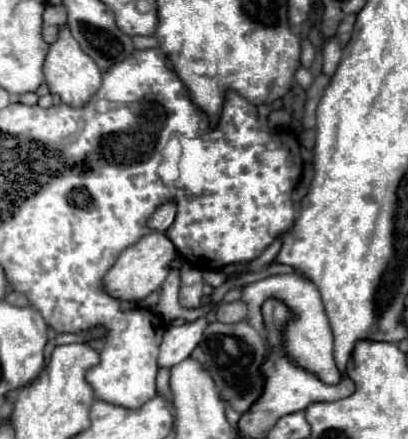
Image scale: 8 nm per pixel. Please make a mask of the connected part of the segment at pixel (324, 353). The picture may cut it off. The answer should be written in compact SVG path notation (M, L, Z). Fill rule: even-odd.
M280 274L280 276L268 276L264 278L262 282L254 282L254 284L248 284L242 292L242 298L246 300L246 304L250 306L250 314L248 314L248 322L256 328L256 330L264 330L264 324L262 324L262 314L260 314L260 304L270 298L270 296L278 296L282 298L294 312L294 320L288 322L286 326L286 334L284 334L284 348L286 352L298 362L302 364L306 370L312 370L320 376L322 382L326 384L336 384L340 380L340 372L334 364L334 358L332 358L332 330L330 330L330 324L326 320L326 312L324 312L324 306L322 306L322 300L320 300L320 292L318 288L306 280L304 276L300 274Z

